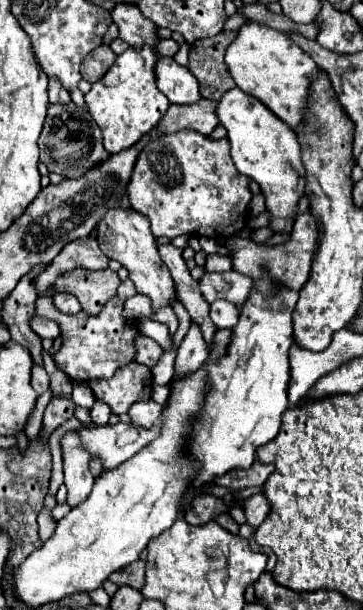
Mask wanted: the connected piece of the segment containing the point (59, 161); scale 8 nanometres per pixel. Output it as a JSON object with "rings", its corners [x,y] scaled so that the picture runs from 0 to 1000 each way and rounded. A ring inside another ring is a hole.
{"rings":[[[201,166],[185,172],[135,172],[129,195],[107,225],[107,264],[129,270],[135,280],[168,284],[179,293],[223,293],[245,277],[300,261],[284,241],[278,215],[234,175],[212,175]]]}

